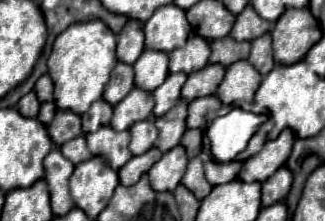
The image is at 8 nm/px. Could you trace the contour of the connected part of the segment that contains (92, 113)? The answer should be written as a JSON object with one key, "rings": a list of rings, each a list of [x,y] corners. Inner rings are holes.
{"rings":[[[98,99],[90,105],[90,109],[82,115],[82,129],[84,133],[96,131],[102,125],[108,125],[112,117],[112,105],[106,103],[104,99]]]}

